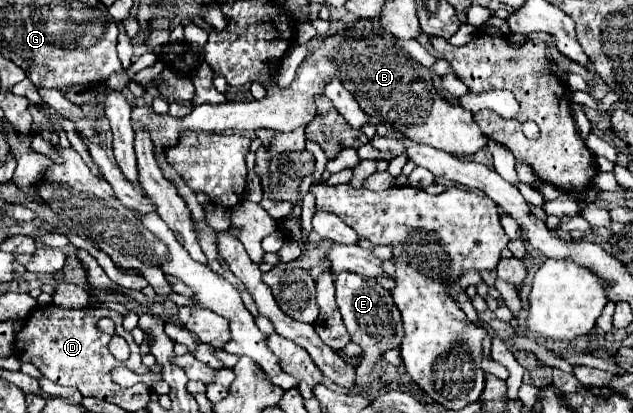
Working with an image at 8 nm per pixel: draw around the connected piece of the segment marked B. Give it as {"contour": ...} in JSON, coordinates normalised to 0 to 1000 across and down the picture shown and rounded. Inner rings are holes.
{"contour":[[[566,46],[550,75],[540,75],[534,85],[515,90],[506,114],[490,128],[477,157],[468,172],[468,191],[461,196],[458,211],[442,215],[442,211],[430,211],[423,215],[420,235],[404,245],[360,245],[351,254],[313,254],[300,269],[300,278],[288,283],[288,288],[275,288],[269,278],[246,278],[240,274],[234,259],[209,259],[209,293],[212,298],[231,298],[231,293],[243,293],[243,303],[237,303],[237,332],[243,356],[253,361],[265,361],[281,351],[281,337],[294,322],[294,317],[322,317],[322,322],[357,322],[357,317],[404,317],[404,312],[433,312],[433,317],[464,317],[474,303],[490,298],[490,288],[496,288],[496,230],[499,225],[512,225],[512,206],[531,182],[543,211],[569,245],[572,269],[578,269],[581,278],[591,278],[594,288],[600,288],[603,298],[619,303],[622,312],[629,312],[638,332],[651,337],[654,346],[667,346],[667,351],[682,351],[689,361],[698,361],[705,370],[714,375],[746,375],[758,361],[768,356],[771,332],[761,327],[758,308],[749,298],[746,274],[733,269],[724,249],[708,249],[701,245],[689,215],[682,211],[682,182],[676,172],[676,162],[660,157],[654,143],[648,143],[645,133],[638,133],[632,119],[622,114],[619,104],[622,85],[619,80],[607,80],[607,85],[594,85],[588,75],[588,46]]]}

